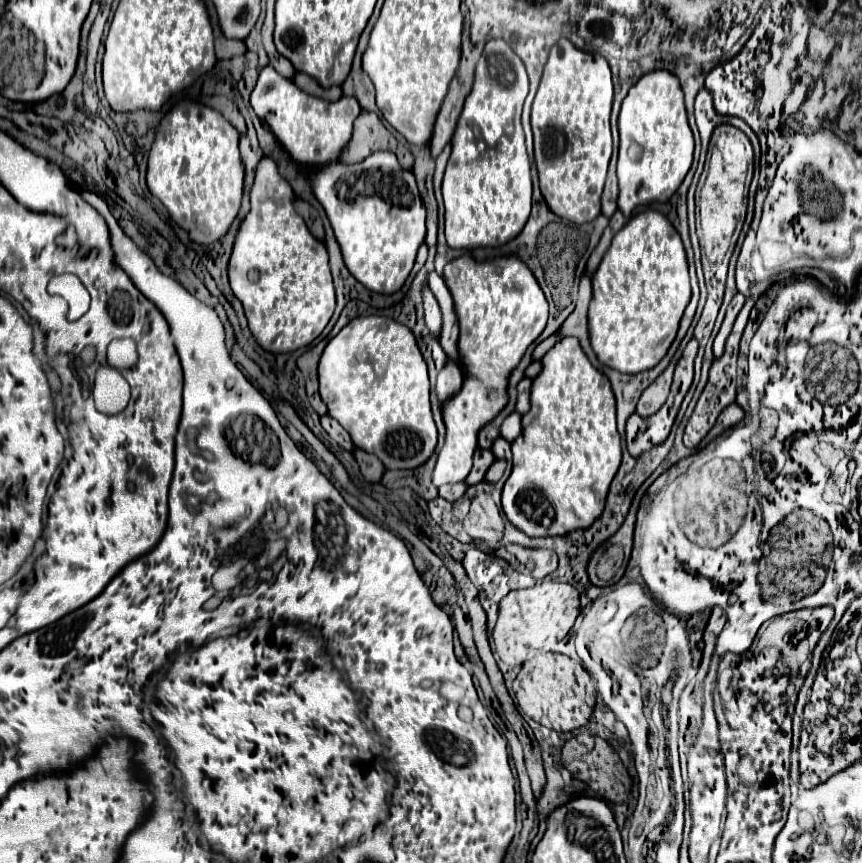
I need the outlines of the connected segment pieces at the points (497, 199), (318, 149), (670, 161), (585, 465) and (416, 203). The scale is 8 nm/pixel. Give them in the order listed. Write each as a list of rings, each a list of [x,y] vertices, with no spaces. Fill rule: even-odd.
[[[490,39],[476,65],[472,91],[464,99],[464,109],[458,117],[456,131],[452,135],[452,155],[446,165],[442,195],[446,207],[446,241],[452,249],[476,249],[498,247],[514,239],[530,215],[532,181],[530,159],[524,145],[524,131],[520,125],[520,113],[528,95],[528,75],[520,57],[510,49],[504,39]]]
[[[264,67],[260,79],[250,95],[250,105],[260,121],[268,123],[270,131],[284,145],[284,149],[300,163],[324,165],[342,151],[352,137],[352,123],[362,107],[356,97],[340,97],[338,101],[324,101],[298,89],[292,81],[284,79],[274,67]]]
[[[656,69],[628,91],[618,115],[620,157],[618,157],[618,209],[630,217],[636,205],[650,201],[668,201],[692,165],[694,137],[688,127],[684,93],[678,77],[670,71]]]
[[[576,337],[560,339],[542,357],[542,371],[530,389],[530,411],[522,417],[522,435],[512,443],[512,455],[514,467],[502,491],[502,507],[514,527],[530,537],[552,537],[586,529],[600,517],[608,487],[620,467],[616,403],[608,377],[588,361]]]
[[[378,151],[366,157],[362,163],[338,165],[330,163],[318,171],[312,171],[314,195],[328,213],[328,219],[334,227],[336,239],[342,247],[344,263],[352,277],[374,293],[396,293],[404,285],[406,277],[412,271],[418,245],[426,235],[426,207],[418,193],[412,171],[400,167],[398,159],[390,151]]]

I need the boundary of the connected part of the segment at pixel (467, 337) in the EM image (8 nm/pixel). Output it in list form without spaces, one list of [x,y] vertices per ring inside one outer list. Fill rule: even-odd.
[[[470,255],[458,257],[444,267],[444,281],[452,293],[460,321],[458,349],[464,365],[464,385],[446,405],[446,441],[438,453],[432,473],[436,487],[462,483],[472,469],[478,431],[492,421],[506,405],[510,371],[520,363],[528,345],[544,331],[548,319],[546,297],[526,263],[516,255],[476,261]]]

